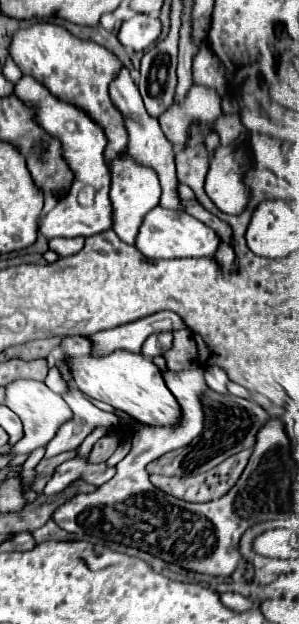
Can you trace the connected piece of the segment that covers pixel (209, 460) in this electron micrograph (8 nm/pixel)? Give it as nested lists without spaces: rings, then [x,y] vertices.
[[[212,388],[206,390],[202,396],[202,410],[204,410],[204,430],[194,438],[188,446],[172,450],[164,454],[162,458],[150,462],[146,466],[149,475],[160,474],[164,476],[190,476],[200,474],[206,470],[212,470],[220,462],[224,462],[228,456],[234,456],[236,452],[244,448],[252,448],[256,444],[258,430],[272,418],[262,406],[258,406],[252,400],[230,396],[230,394],[218,394]]]

